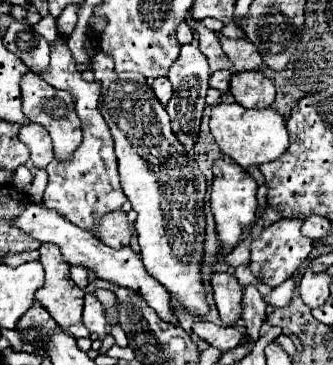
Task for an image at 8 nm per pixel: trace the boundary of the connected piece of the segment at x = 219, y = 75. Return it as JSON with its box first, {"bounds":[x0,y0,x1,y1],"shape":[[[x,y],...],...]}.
{"bounds":[210,71,230,93],"shape":[[[216,71],[210,77],[210,87],[218,89],[220,93],[228,93],[228,81],[230,81],[230,73],[228,71]]]}

